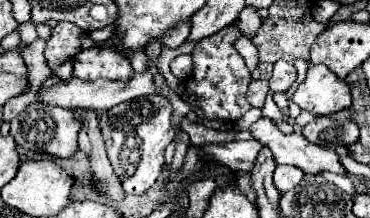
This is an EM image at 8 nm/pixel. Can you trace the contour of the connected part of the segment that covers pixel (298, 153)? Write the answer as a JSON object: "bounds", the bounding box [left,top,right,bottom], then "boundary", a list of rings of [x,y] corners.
{"bounds":[247,118,347,174],"boundary":[[[259,118],[247,130],[251,132],[253,140],[271,148],[277,164],[301,168],[305,174],[347,174],[347,170],[339,162],[339,156],[333,150],[307,142],[303,134],[283,134],[269,118]]]}

